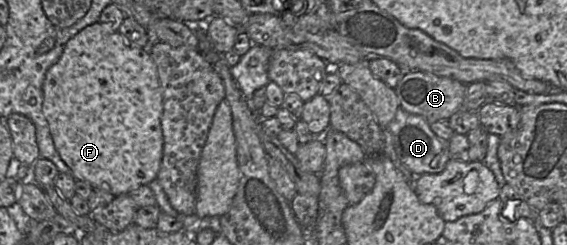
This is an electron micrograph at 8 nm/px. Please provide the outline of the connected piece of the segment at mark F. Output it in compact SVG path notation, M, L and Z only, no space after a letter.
M100 22L94 23L85 27L67 42L59 60L48 69L42 90L44 97L43 113L48 122L54 146L62 160L72 170L76 180L87 181L93 188L104 189L114 195L114 197L117 197L128 195L140 186L147 185L156 179L163 154L163 134L161 128L163 92L156 65L148 48L133 46L118 31L113 31Z

